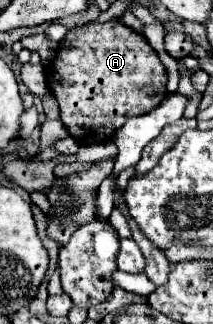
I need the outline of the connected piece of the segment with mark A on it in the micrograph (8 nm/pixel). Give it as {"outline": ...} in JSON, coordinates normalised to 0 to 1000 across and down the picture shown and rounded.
{"outline":[[[554,59],[329,83],[272,139],[254,188],[216,201],[216,225],[225,269],[282,330],[282,367],[310,386],[319,410],[366,435],[366,448],[516,435],[535,423],[535,404],[573,392],[610,361],[704,349],[779,299],[779,213],[751,194],[732,157],[704,145],[667,102],[620,96]]]}

